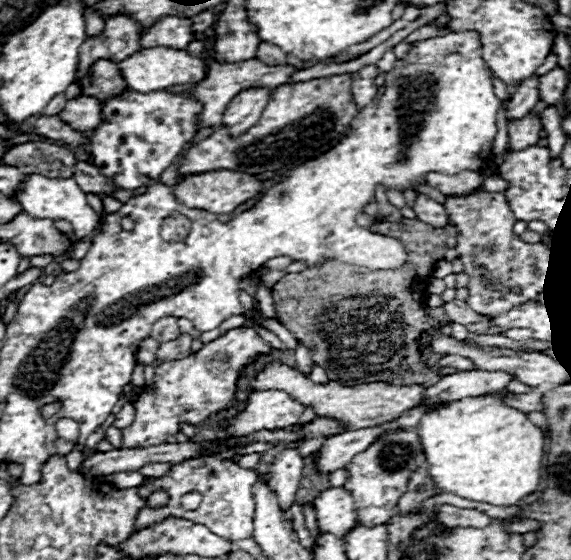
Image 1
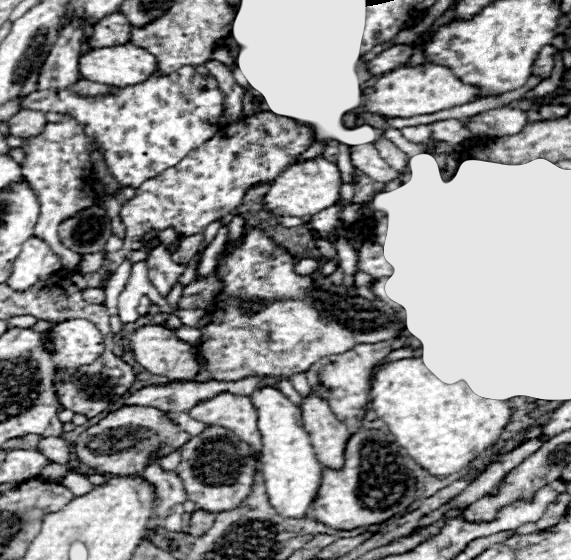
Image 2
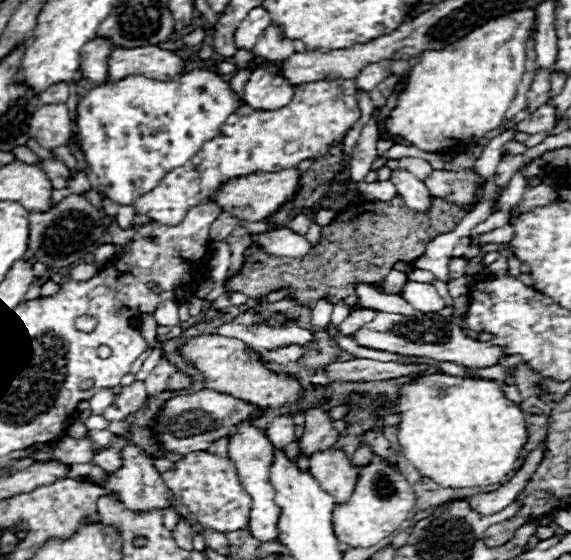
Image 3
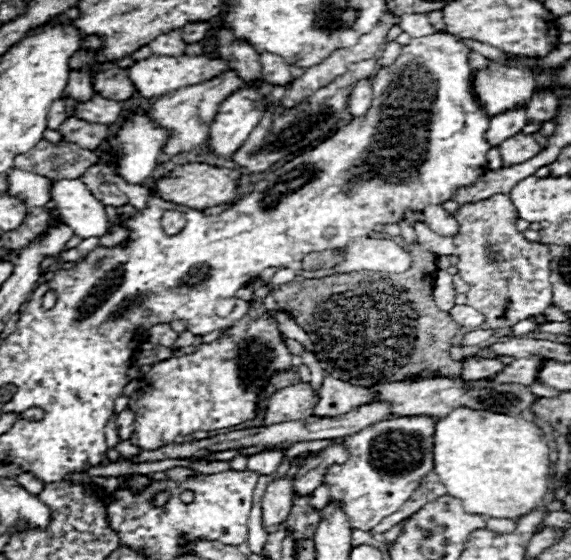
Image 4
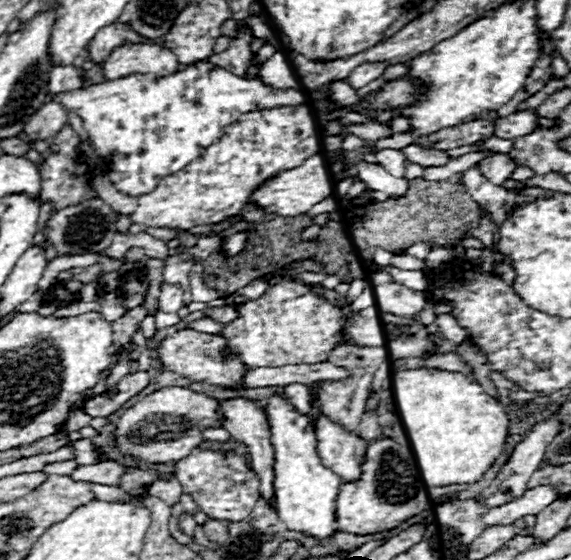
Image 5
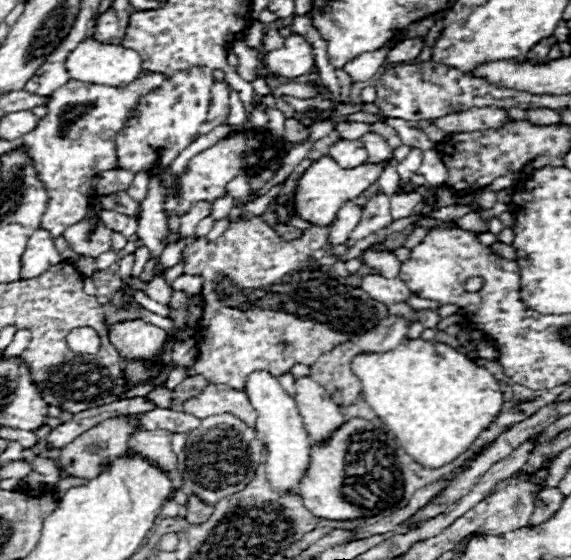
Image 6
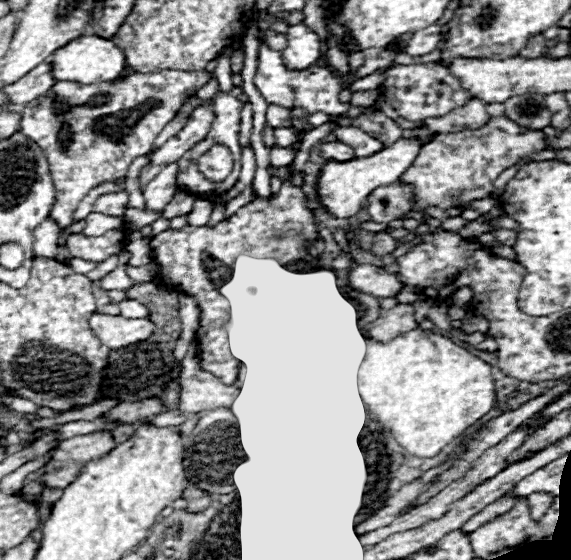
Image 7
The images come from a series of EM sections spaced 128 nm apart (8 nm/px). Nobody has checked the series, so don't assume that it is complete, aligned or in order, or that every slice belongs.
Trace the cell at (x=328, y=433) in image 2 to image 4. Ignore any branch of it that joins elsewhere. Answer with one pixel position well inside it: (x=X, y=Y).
(x=332, y=543)

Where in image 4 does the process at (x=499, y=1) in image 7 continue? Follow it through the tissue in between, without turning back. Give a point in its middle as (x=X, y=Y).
(x=425, y=129)

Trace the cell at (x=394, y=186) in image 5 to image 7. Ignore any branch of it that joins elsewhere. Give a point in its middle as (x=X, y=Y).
(x=331, y=151)

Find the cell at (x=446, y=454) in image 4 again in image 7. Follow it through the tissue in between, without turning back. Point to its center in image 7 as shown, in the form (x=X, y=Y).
(x=423, y=387)

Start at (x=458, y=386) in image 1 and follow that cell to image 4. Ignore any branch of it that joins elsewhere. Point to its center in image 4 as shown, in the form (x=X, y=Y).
(x=523, y=371)

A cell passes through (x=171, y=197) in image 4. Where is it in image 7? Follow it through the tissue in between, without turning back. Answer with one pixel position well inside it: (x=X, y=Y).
(x=343, y=189)

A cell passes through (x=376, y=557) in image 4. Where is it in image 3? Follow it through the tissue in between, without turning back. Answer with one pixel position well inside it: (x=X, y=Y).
(x=382, y=499)

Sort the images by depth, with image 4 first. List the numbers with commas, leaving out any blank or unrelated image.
4, 1, 3, 5, 2, 6, 7

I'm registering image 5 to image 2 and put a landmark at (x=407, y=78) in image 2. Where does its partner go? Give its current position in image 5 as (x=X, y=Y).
(x=394, y=82)

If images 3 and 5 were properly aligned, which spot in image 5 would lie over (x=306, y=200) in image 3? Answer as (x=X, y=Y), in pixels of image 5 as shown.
(x=321, y=195)

